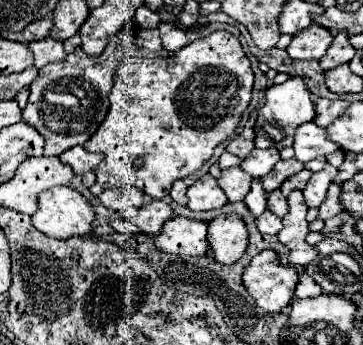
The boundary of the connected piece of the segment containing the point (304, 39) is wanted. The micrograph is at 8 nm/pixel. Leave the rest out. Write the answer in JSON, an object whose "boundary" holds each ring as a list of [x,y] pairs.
{"boundary":[[[312,23],[308,29],[302,29],[292,37],[286,51],[292,59],[322,59],[328,43],[332,43],[330,31]]]}

